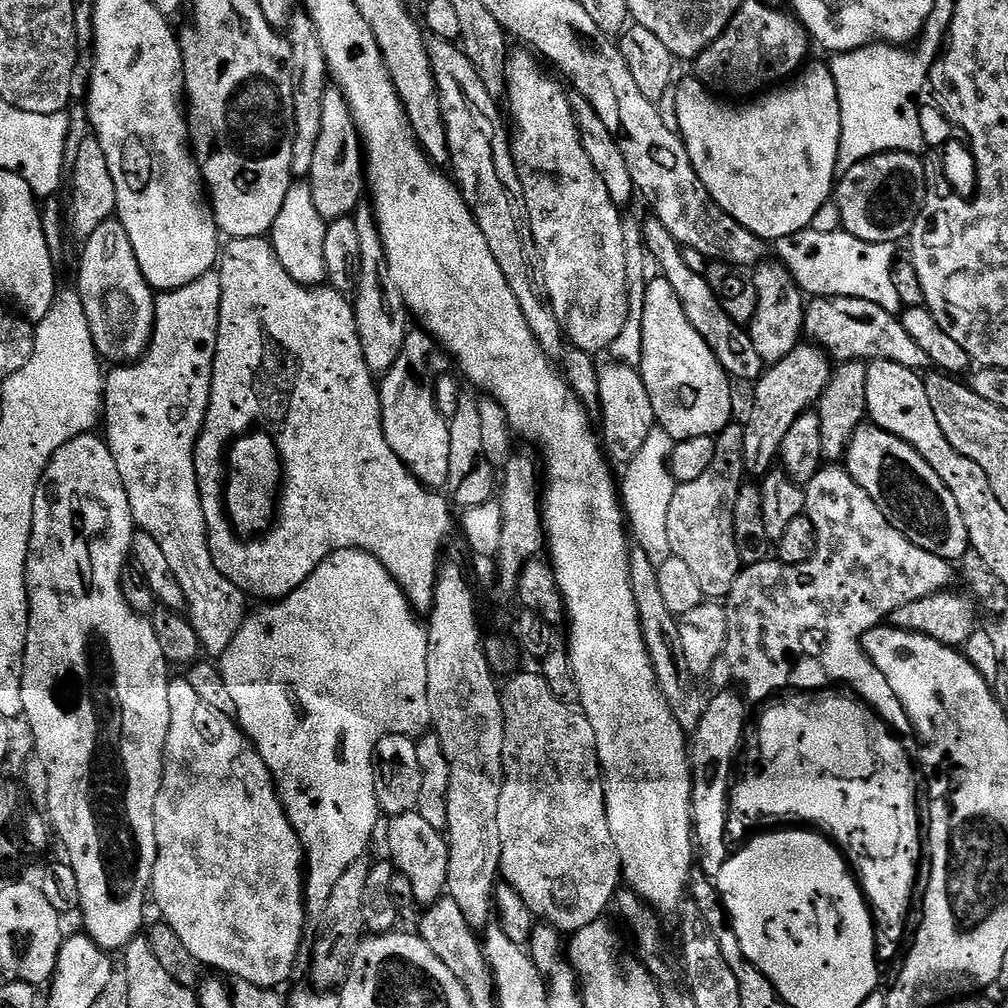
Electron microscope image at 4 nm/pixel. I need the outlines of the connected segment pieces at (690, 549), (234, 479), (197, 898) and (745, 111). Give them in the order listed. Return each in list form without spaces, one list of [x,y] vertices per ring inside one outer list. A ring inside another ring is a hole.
[[[733,422],[721,430],[716,437],[714,462],[706,474],[701,474],[695,482],[676,485],[674,499],[670,502],[670,515],[666,517],[666,527],[670,534],[670,550],[672,555],[682,558],[688,568],[702,586],[702,594],[709,601],[720,602],[728,597],[734,582],[740,577],[742,563],[739,558],[738,546],[734,536],[734,506],[738,501],[738,494],[745,483],[744,459],[742,458],[742,442],[744,441],[744,425]]]
[[[252,416],[248,428],[240,428],[240,432],[232,432],[232,436],[224,434],[224,442],[218,442],[220,468],[216,472],[216,500],[220,500],[220,520],[224,520],[228,536],[232,536],[232,544],[252,548],[252,544],[264,544],[264,540],[280,528],[280,520],[284,520],[284,504],[288,504],[288,460],[282,460],[283,457],[272,424],[268,424],[268,420],[256,420],[256,416]]]
[[[173,679],[169,683],[170,690],[170,730],[164,747],[164,777],[160,793],[154,806],[154,838],[156,839],[156,861],[152,875],[151,899],[156,899],[160,907],[163,923],[169,924],[182,938],[182,943],[196,961],[205,969],[217,968],[228,978],[254,982],[254,986],[279,989],[292,976],[296,968],[296,959],[300,956],[300,943],[304,940],[304,920],[306,921],[306,901],[304,885],[306,883],[306,857],[304,847],[300,845],[298,834],[290,822],[272,780],[272,771],[262,762],[258,750],[252,741],[244,735],[243,728],[233,717],[214,710],[214,706],[206,706],[194,689],[188,685],[187,679]]]
[[[809,63],[791,82],[765,91],[763,95],[751,102],[729,102],[727,99],[713,94],[695,78],[680,80],[677,83],[677,114],[678,126],[680,127],[678,135],[690,154],[690,162],[694,166],[702,186],[706,186],[706,190],[712,195],[714,202],[718,206],[722,206],[722,210],[726,210],[726,214],[730,214],[730,218],[734,218],[739,224],[746,226],[746,230],[750,230],[765,242],[775,242],[780,238],[786,238],[787,235],[793,235],[795,232],[807,229],[812,223],[815,212],[833,195],[834,185],[838,180],[836,163],[838,162],[838,146],[840,145],[840,131],[842,130],[840,107],[838,106],[838,86],[834,86],[834,74],[827,63],[811,64]]]

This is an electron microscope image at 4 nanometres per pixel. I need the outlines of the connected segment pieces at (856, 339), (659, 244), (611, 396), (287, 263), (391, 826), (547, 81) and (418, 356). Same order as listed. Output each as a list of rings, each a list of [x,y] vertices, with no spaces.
[[[817,296],[807,301],[804,310],[803,335],[811,343],[821,347],[833,361],[889,360],[898,362],[913,370],[924,370],[929,367],[926,353],[906,334],[899,319],[893,313],[882,310],[872,302],[862,298]]]
[[[648,218],[644,224],[644,244],[649,257],[655,263],[656,260],[660,263],[660,268],[664,271],[661,272],[663,279],[668,280],[670,286],[674,286],[678,302],[682,302],[682,310],[686,310],[686,318],[690,318],[690,326],[694,326],[694,330],[702,334],[706,346],[710,346],[710,350],[729,377],[736,382],[759,380],[766,365],[758,350],[754,350],[751,335],[741,325],[733,322],[730,314],[726,314],[726,310],[722,310],[722,302],[716,296],[716,289],[708,285],[707,275],[694,273],[689,266],[686,266],[686,259],[683,257],[684,248],[674,238],[674,234],[670,234],[670,230],[666,230],[666,226],[662,226],[660,220]]]
[[[608,362],[608,365],[603,365],[600,368],[598,394],[600,395],[600,416],[602,421],[604,420],[604,432],[602,428],[603,447],[606,449],[607,455],[617,465],[620,463],[620,466],[627,466],[634,458],[634,454],[638,454],[638,450],[642,450],[642,445],[646,442],[646,437],[650,434],[650,430],[657,427],[656,415],[650,402],[650,394],[646,390],[644,380],[637,369],[615,362]]]
[[[293,182],[290,190],[286,190],[286,202],[282,202],[282,210],[278,210],[278,218],[274,218],[274,226],[270,233],[272,249],[276,251],[278,262],[294,278],[294,282],[305,284],[308,288],[323,285],[328,279],[325,241],[329,221],[318,214],[314,207],[312,185],[308,182]]]
[[[407,812],[393,816],[388,823],[388,852],[395,871],[410,878],[414,886],[416,904],[427,906],[435,904],[445,895],[448,886],[448,842],[441,829],[430,826],[419,812]]]
[[[513,51],[509,55],[508,69],[505,72],[506,103],[508,102],[506,112],[510,120],[512,115],[512,120],[516,123],[510,128],[512,159],[518,170],[518,178],[522,182],[528,221],[532,227],[534,242],[540,251],[546,290],[554,306],[554,314],[558,314],[558,322],[564,327],[565,337],[571,343],[573,340],[576,343],[573,345],[579,351],[600,354],[600,351],[604,352],[610,348],[614,338],[626,325],[628,284],[622,212],[610,198],[594,166],[590,166],[586,150],[582,150],[580,131],[572,113],[572,101],[569,93],[564,93],[565,85],[551,71],[548,73],[543,68],[545,65],[531,51],[523,51]]]
[[[412,330],[412,331],[409,331],[408,337],[406,338],[406,342],[402,346],[402,354],[398,354],[398,358],[394,358],[394,366],[390,366],[390,370],[388,372],[383,373],[382,379],[379,381],[379,384],[378,384],[378,387],[380,389],[380,413],[382,414],[382,430],[386,434],[386,442],[390,442],[390,450],[394,450],[394,454],[398,454],[398,458],[406,466],[406,470],[410,474],[414,474],[414,478],[418,478],[418,482],[422,482],[423,484],[425,484],[425,486],[433,490],[447,489],[448,475],[450,474],[450,430],[448,429],[449,417],[447,415],[443,416],[443,414],[440,413],[438,409],[436,409],[436,379],[438,379],[439,376],[442,375],[443,372],[447,370],[448,364],[450,368],[450,357],[448,353],[445,352],[444,349],[441,348],[439,344],[437,344],[433,336],[429,336],[428,333],[423,330]]]

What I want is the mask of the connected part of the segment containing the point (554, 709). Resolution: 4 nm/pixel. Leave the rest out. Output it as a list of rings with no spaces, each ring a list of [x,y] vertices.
[[[517,671],[511,677],[513,680],[508,685],[506,683],[503,685],[500,694],[504,711],[504,785],[502,786],[502,802],[498,802],[498,834],[502,842],[500,876],[503,883],[509,884],[526,902],[526,906],[530,906],[533,916],[545,924],[552,925],[561,934],[571,934],[582,930],[582,926],[590,926],[590,922],[601,919],[605,915],[604,911],[607,910],[608,904],[610,908],[615,901],[617,891],[622,884],[620,855],[608,821],[608,811],[604,801],[604,777],[600,770],[594,726],[590,726],[583,712],[558,702],[558,698],[554,698],[550,686],[546,686],[543,675],[539,671],[519,672]]]

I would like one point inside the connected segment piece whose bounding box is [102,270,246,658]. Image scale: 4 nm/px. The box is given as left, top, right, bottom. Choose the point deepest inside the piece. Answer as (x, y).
(155, 409)

